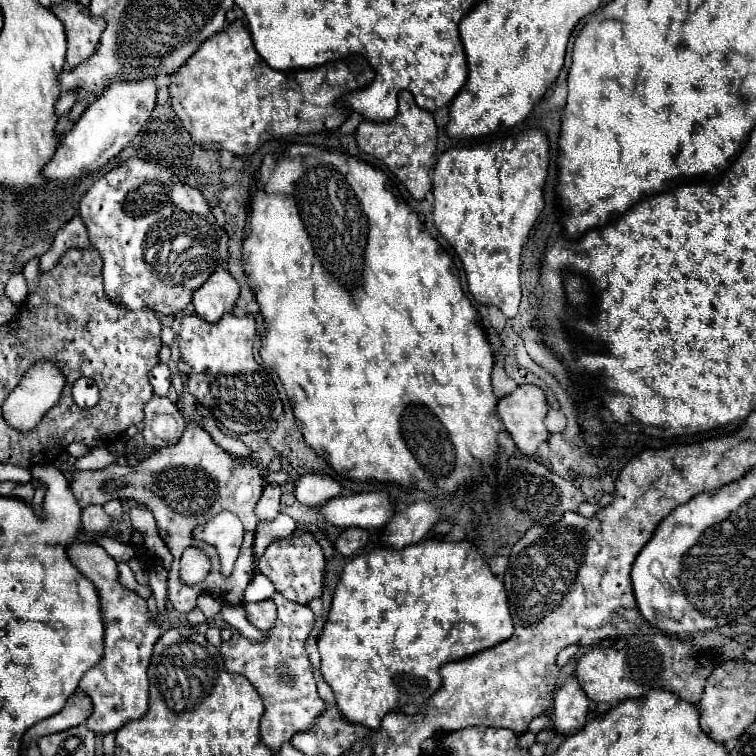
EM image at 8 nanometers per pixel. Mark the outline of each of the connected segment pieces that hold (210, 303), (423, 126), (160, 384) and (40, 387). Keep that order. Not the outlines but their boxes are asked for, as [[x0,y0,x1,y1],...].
[[192,268,238,322],[356,90,438,200],[150,364,171,396],[2,360,64,432]]

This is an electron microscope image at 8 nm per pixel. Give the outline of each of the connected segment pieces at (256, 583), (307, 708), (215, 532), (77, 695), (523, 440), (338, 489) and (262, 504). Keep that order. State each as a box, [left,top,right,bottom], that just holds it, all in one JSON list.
[[244,574,276,602],[220,594,326,752],[192,512,244,576],[22,690,92,750],[498,384,548,454],[296,474,342,506],[254,483,280,522]]

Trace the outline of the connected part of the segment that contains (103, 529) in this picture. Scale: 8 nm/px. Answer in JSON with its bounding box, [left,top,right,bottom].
[82,506,112,542]

